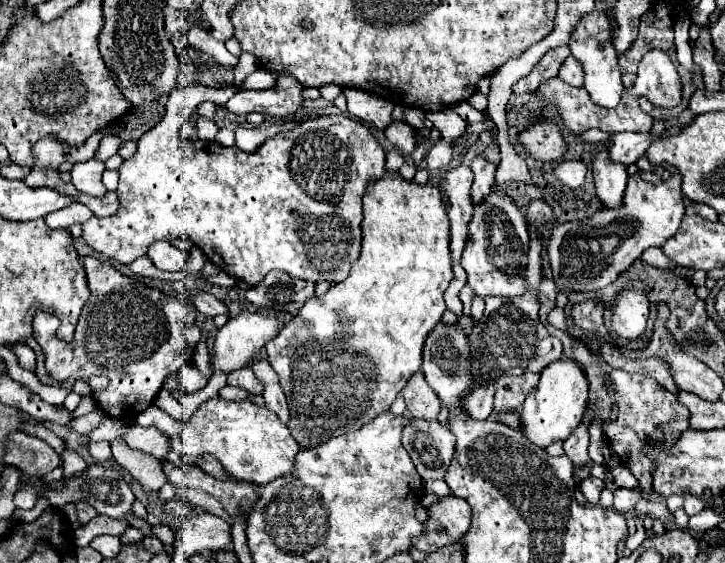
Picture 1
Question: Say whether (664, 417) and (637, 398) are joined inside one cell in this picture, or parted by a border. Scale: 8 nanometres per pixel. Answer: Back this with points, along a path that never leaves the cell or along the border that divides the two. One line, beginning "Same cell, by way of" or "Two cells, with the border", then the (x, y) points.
Same cell, by way of (651, 414)

